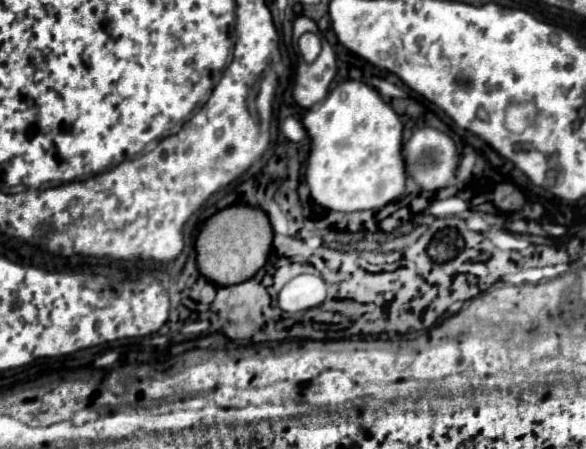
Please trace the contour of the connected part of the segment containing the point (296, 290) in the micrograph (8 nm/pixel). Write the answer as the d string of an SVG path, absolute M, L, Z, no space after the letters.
M301 274L283 286L283 290L279 292L277 304L283 312L293 314L293 312L319 306L325 300L325 294L327 290L325 290L323 278L315 274Z

